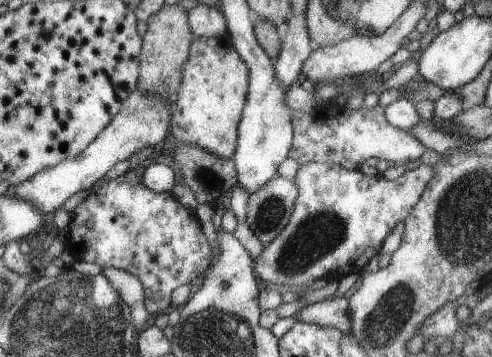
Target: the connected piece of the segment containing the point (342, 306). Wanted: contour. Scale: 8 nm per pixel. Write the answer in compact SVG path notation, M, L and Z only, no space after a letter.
M343 296L326 298L313 304L308 304L291 315L295 321L308 324L332 327L342 333L350 334L350 319L348 319L348 299Z

